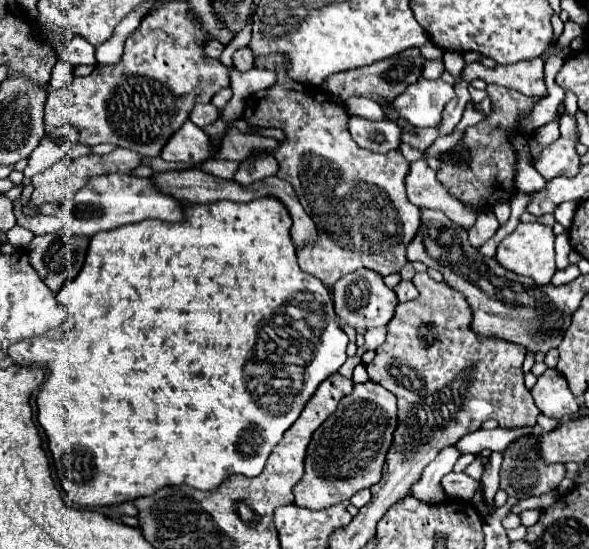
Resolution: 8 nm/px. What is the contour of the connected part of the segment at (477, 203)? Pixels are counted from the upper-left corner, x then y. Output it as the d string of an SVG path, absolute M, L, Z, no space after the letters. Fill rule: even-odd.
M489 84L487 86L487 94L493 102L493 110L491 114L479 122L473 128L467 128L463 140L459 142L459 146L455 146L457 150L461 146L471 150L471 160L469 166L451 166L447 162L441 162L441 170L437 172L439 182L457 198L461 198L465 204L471 204L475 208L485 208L487 204L493 204L495 198L503 200L503 198L511 198L515 192L513 186L513 176L515 176L515 152L509 144L509 138L513 134L517 134L517 124L519 124L519 116L529 114L529 110L533 108L533 104L539 98L529 98L519 94L517 90L505 88L505 86L495 86ZM497 192L497 196L495 196ZM481 198L489 198L489 202L485 204Z

